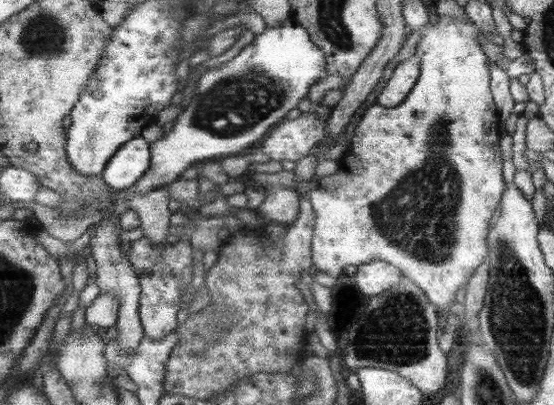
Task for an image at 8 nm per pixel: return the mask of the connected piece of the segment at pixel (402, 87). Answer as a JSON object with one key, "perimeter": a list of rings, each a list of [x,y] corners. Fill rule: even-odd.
{"perimeter":[[[415,56],[401,62],[377,97],[377,104],[388,108],[397,107],[410,94],[418,80],[419,72],[419,60]]]}

